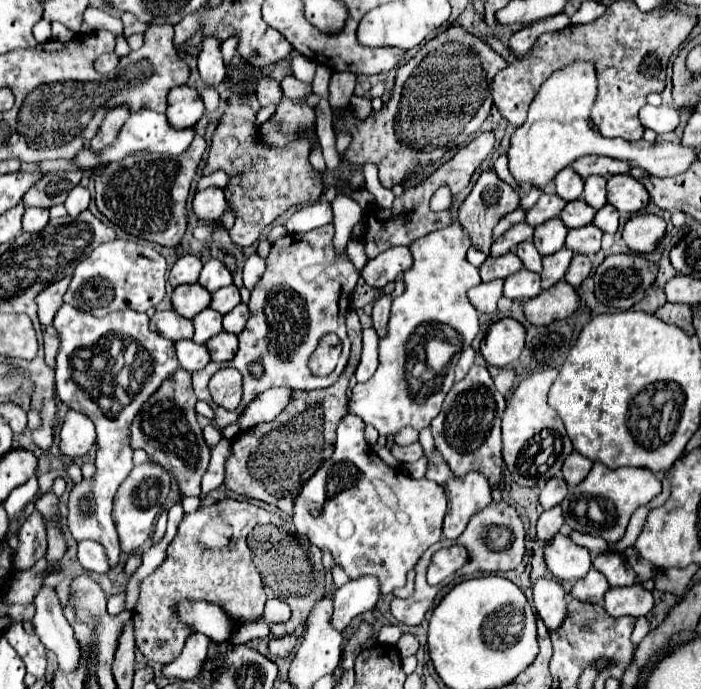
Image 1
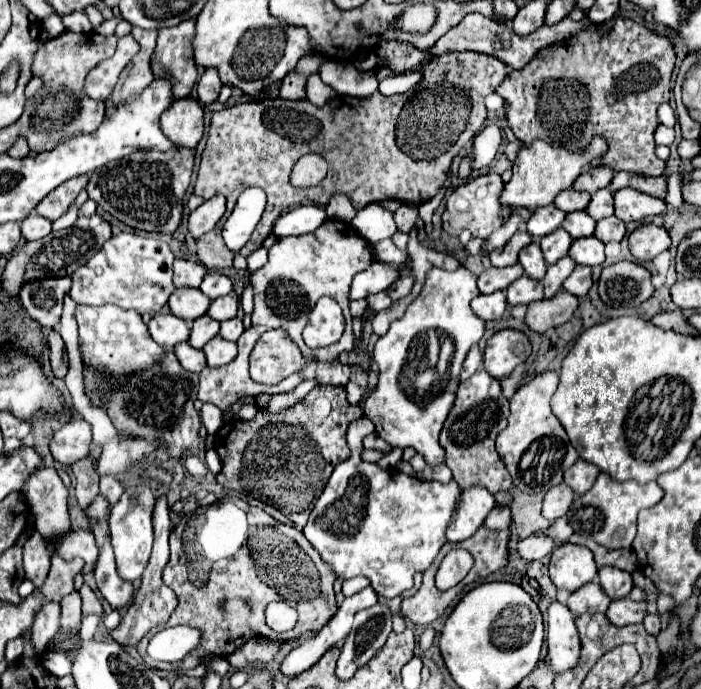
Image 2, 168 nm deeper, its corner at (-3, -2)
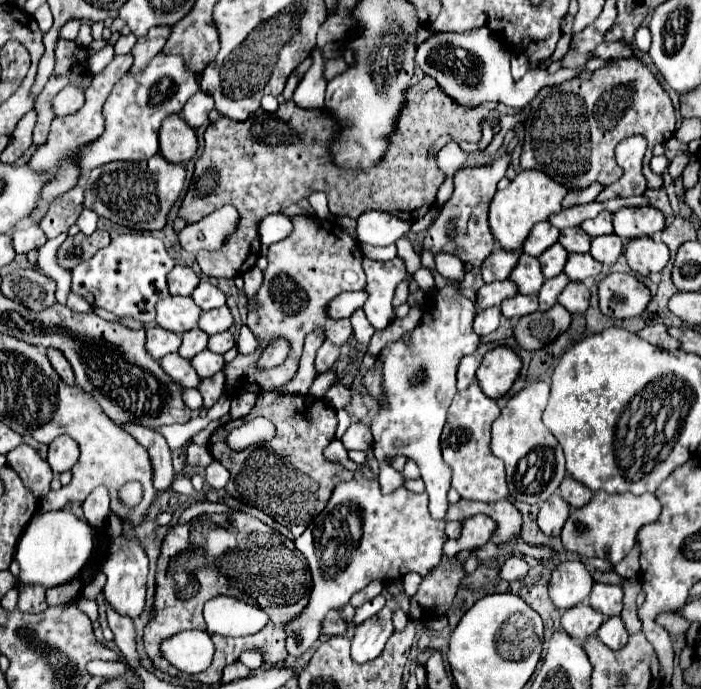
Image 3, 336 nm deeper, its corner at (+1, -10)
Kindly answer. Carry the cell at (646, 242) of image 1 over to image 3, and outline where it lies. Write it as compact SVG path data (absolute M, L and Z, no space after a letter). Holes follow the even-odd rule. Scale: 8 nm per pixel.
M649 236L633 238L625 250L629 268L639 276L651 276L665 268L669 260L669 248L663 242L655 242Z

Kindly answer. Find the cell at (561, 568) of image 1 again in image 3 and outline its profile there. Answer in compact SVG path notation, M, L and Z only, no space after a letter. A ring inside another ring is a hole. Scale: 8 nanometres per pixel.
M567 560L563 566L557 566L553 570L549 582L549 598L561 612L565 612L589 598L591 588L593 578L587 566L579 560Z

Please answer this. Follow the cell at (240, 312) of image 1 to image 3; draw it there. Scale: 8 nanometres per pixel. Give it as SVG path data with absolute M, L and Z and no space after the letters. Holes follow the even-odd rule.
M229 330L211 336L211 338L209 338L209 344L207 344L207 348L209 348L211 352L217 352L217 354L225 354L225 352L231 350L233 346L235 346L235 338L233 338L233 334L231 334Z

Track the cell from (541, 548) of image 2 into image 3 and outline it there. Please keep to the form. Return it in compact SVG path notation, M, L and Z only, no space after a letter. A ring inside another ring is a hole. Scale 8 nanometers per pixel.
M511 556L503 562L501 570L499 570L499 578L501 580L507 580L507 582L515 582L515 580L523 580L527 576L527 570L529 570L529 564L523 560L523 558L517 558L517 556Z

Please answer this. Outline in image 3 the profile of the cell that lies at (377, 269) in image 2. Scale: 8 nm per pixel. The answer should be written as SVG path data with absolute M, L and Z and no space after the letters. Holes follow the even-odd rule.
M343 292L339 296L335 296L329 306L327 306L327 316L341 320L341 318L349 318L357 308L361 308L367 300L367 292Z

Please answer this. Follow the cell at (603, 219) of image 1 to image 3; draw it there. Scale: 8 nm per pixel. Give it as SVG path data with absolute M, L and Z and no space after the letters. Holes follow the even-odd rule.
M617 234L599 236L591 240L591 256L601 264L615 264L623 252L623 242Z

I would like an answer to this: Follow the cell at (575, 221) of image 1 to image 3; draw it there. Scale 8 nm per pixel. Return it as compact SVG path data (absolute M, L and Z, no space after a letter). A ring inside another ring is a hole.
M577 226L577 228L561 230L559 244L561 244L569 254L585 254L585 252L589 252L591 238L589 238L587 234L583 234L583 230Z

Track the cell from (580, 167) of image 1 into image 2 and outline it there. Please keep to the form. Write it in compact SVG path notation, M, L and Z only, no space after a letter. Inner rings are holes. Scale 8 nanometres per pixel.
M597 166L597 168L587 168L583 170L583 174L579 174L579 178L575 180L573 188L575 190L585 190L589 194L593 194L599 188L605 188L611 184L613 180L613 168L611 166Z

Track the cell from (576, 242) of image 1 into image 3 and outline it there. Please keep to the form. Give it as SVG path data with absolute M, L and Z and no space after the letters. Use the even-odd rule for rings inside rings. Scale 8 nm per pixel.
M571 254L563 272L571 282L583 282L589 276L597 276L601 272L601 264L589 254Z

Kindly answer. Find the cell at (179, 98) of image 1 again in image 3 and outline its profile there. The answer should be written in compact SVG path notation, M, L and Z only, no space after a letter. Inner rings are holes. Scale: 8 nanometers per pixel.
M181 116L167 118L159 130L159 154L169 164L185 164L197 152L197 134Z

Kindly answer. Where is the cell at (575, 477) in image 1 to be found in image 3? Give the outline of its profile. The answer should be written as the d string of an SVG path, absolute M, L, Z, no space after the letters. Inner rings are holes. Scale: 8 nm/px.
M567 476L567 478L561 482L559 492L561 492L561 498L563 498L565 502L569 502L573 508L585 506L585 504L591 500L591 496L593 496L591 490L587 490L581 482L575 482L571 476Z

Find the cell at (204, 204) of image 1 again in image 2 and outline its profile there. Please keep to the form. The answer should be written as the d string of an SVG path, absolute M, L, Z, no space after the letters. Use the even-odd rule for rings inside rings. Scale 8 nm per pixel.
M213 196L205 200L197 210L191 212L189 216L189 232L199 238L201 234L207 234L215 228L219 218L225 212L225 198L223 196Z

